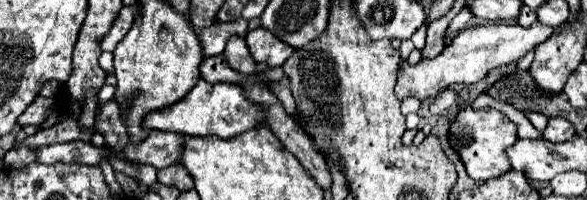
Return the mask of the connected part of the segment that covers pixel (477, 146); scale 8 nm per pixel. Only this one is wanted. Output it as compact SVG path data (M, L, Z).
M471 105L463 107L455 121L449 127L451 147L459 153L467 175L475 181L489 181L511 169L505 149L517 141L517 127L497 109L473 109Z

